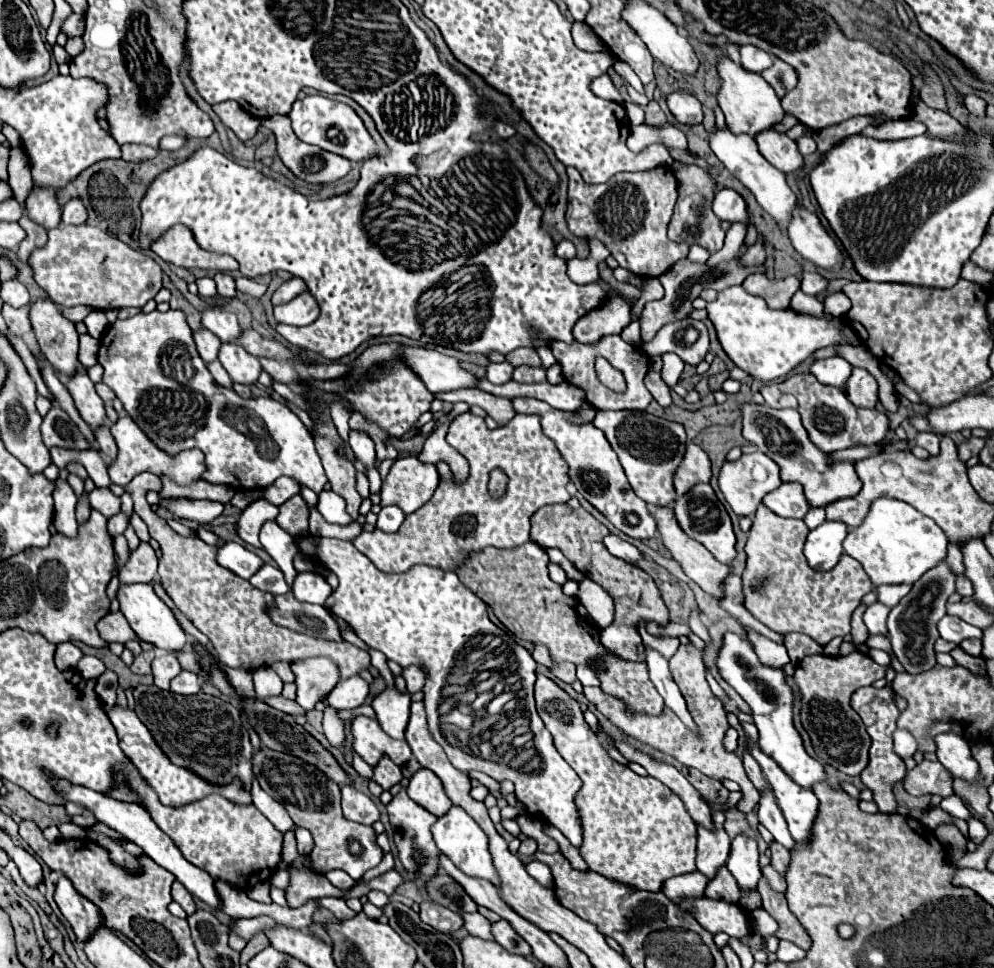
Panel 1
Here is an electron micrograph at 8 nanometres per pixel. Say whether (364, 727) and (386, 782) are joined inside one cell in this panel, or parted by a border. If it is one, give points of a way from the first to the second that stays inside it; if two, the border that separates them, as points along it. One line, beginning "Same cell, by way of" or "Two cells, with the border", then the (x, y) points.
Two cells, with the border (373, 767), (376, 766), (376, 763), (379, 762), (383, 754), (388, 754), (391, 760), (401, 767)

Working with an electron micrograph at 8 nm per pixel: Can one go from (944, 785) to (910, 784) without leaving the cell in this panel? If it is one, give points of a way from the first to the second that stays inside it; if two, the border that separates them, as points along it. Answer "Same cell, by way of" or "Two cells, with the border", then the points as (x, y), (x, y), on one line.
Same cell, by way of (927, 781)

